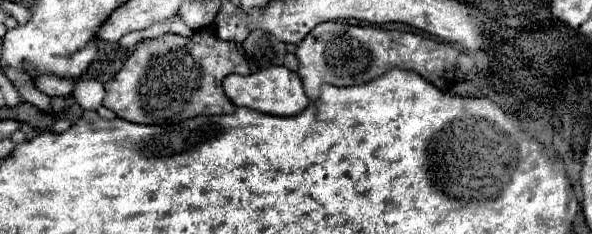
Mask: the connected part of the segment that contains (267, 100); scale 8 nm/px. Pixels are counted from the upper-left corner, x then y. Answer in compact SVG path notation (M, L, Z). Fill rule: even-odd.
M273 66L249 76L229 74L223 80L223 90L235 106L245 106L245 108L251 108L263 114L273 114L273 116L297 116L309 104L297 72L291 72L285 66Z

